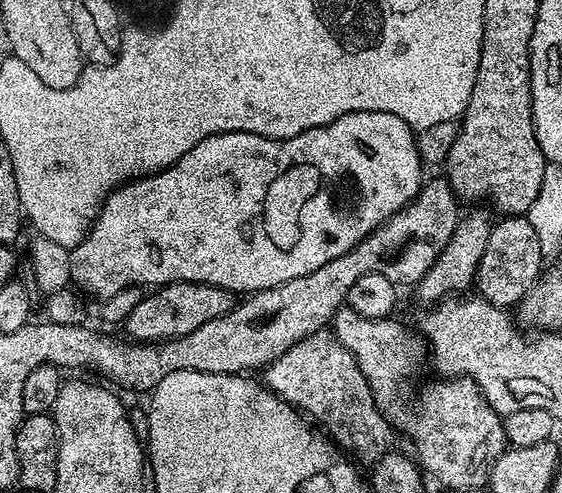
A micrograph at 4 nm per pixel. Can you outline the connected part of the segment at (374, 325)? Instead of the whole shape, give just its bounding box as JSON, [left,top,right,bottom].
[331,305,423,419]

